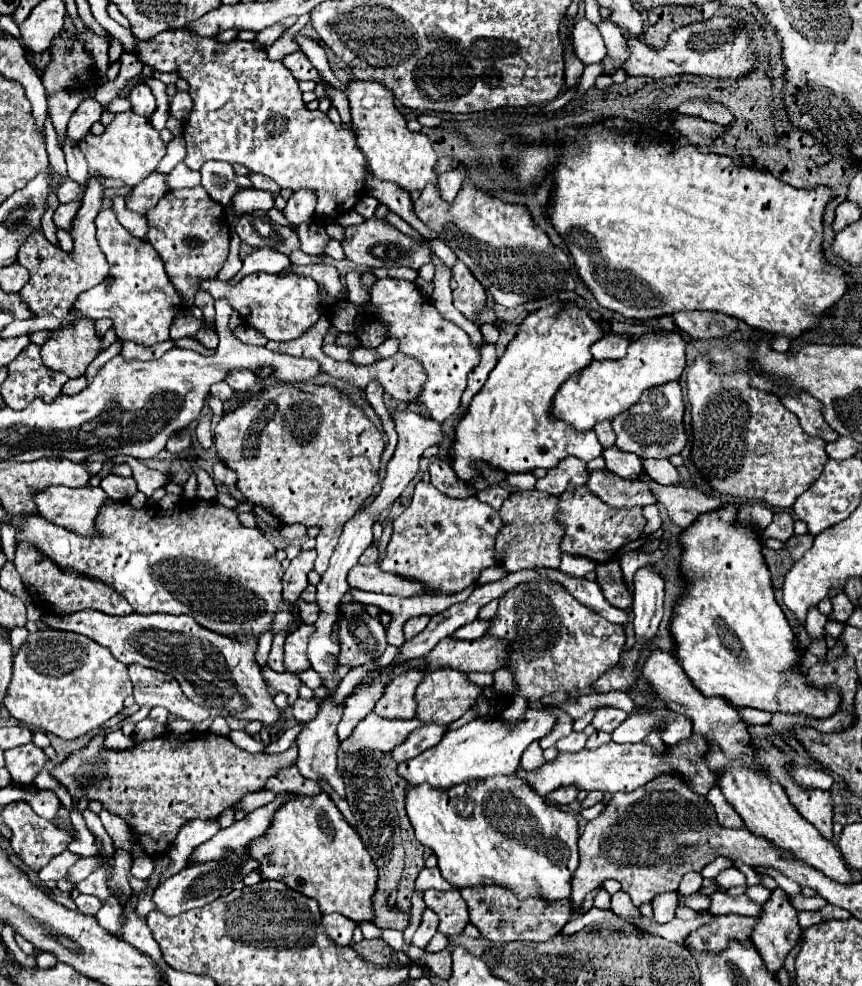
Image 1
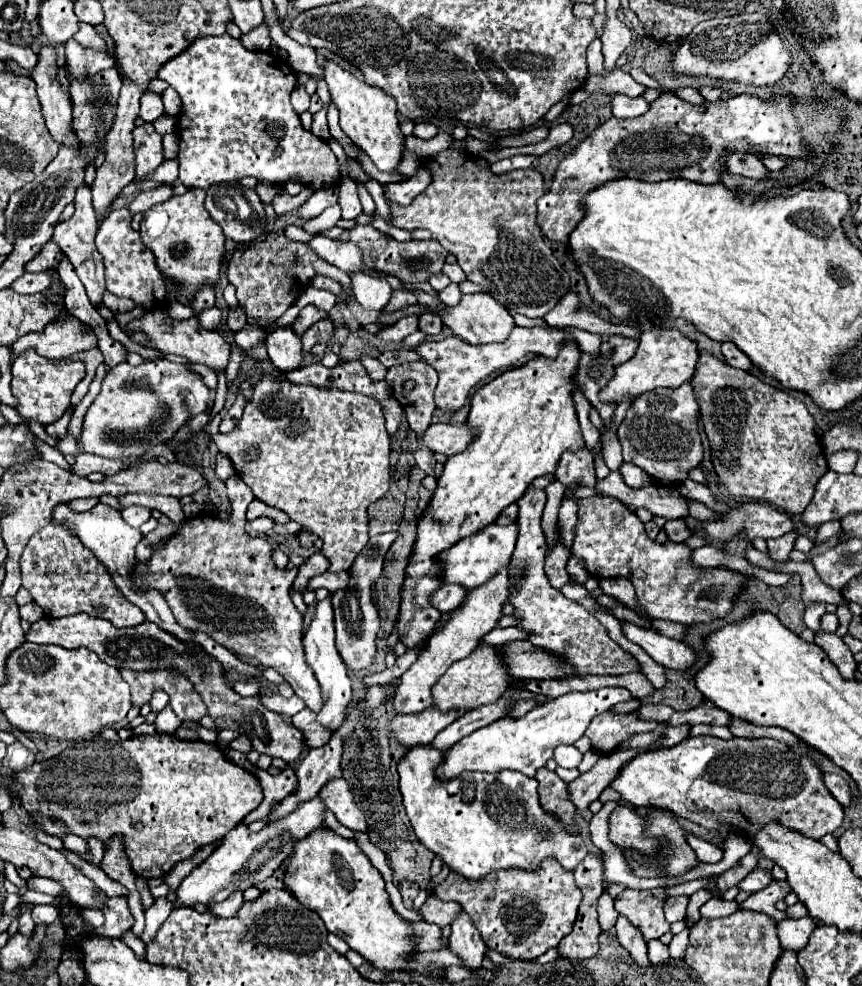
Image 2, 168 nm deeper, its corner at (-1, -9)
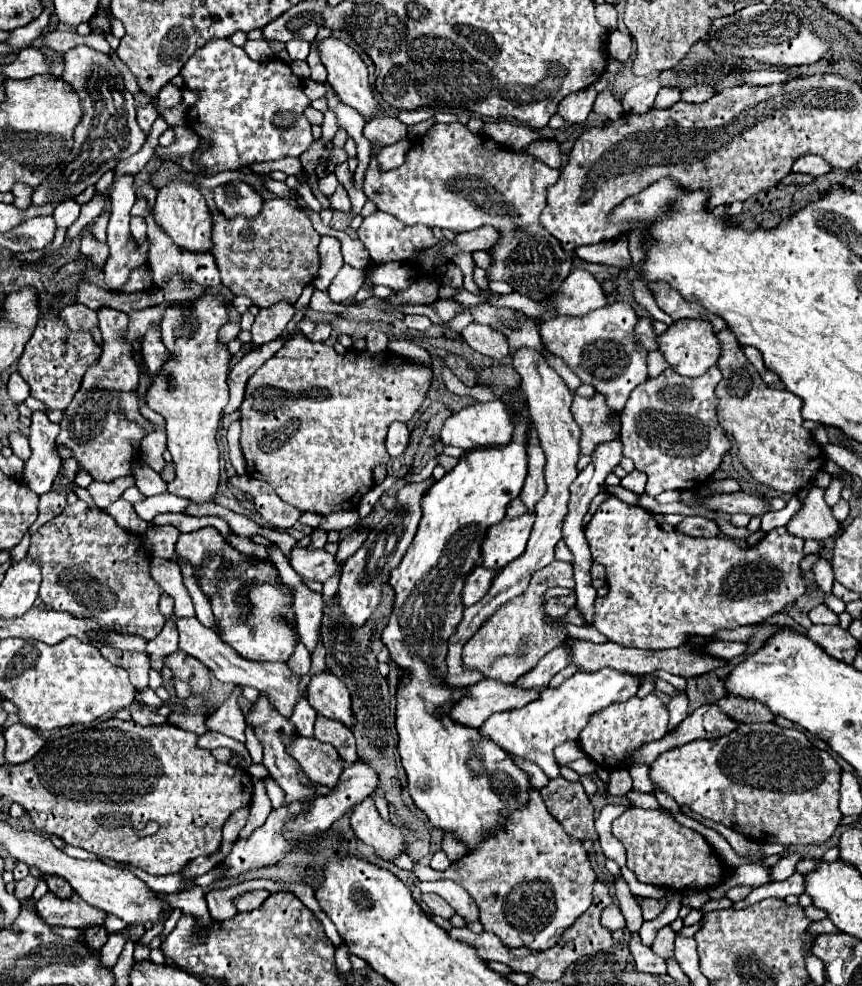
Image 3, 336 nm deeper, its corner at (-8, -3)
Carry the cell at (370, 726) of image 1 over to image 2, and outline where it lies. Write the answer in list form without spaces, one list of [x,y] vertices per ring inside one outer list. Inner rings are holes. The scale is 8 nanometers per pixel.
[[[426,708],[426,712],[420,714],[394,716],[390,720],[390,732],[394,734],[396,742],[408,750],[430,744],[430,740],[434,740],[434,736],[456,718],[458,716],[442,716],[442,712],[434,712],[434,708]]]

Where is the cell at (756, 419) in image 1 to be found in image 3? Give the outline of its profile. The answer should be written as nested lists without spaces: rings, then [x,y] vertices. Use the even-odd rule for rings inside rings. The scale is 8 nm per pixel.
[[[723,328],[717,336],[723,348],[717,362],[723,372],[723,380],[717,384],[719,422],[735,438],[737,454],[757,482],[793,494],[793,490],[811,484],[825,462],[821,446],[811,438],[809,430],[801,426],[801,400],[795,394],[789,394],[789,390],[767,386],[745,358],[743,346],[737,344],[737,338],[729,328]]]

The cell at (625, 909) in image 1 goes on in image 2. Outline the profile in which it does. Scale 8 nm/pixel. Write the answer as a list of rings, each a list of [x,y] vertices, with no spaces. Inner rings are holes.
[[[618,916],[614,928],[616,928],[616,934],[618,934],[618,942],[632,954],[632,958],[642,966],[648,966],[650,960],[648,960],[648,954],[646,954],[646,940],[644,940],[642,932],[638,928],[634,928],[626,920],[626,916]]]

